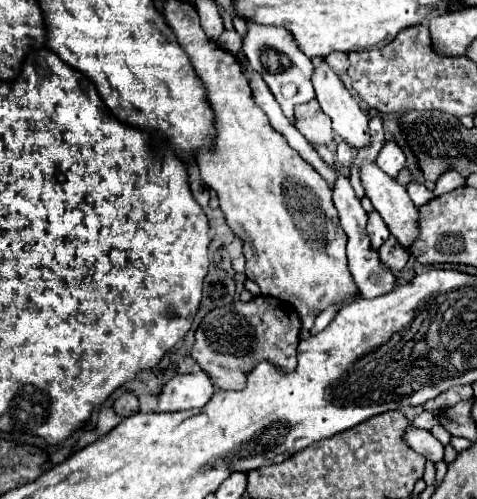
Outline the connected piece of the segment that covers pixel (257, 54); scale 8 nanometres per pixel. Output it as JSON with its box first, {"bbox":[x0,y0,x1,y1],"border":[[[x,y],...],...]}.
{"bbox":[242,22,314,124],"border":[[[246,22],[248,30],[242,40],[242,50],[250,62],[250,66],[264,78],[268,88],[272,90],[276,102],[280,104],[284,116],[294,124],[294,106],[302,102],[310,102],[314,98],[314,88],[310,82],[312,74],[312,62],[302,50],[298,50],[298,44],[290,30],[276,28],[276,26],[264,26],[258,22]]]}

